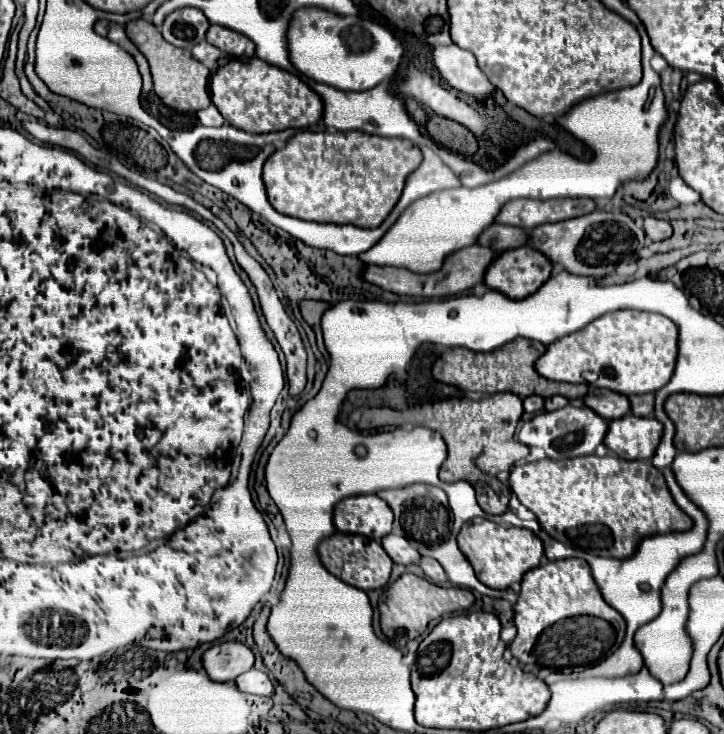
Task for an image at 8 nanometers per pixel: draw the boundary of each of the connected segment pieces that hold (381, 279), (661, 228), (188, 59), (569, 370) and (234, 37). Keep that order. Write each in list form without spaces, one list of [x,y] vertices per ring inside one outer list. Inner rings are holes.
[[[467,246],[463,250],[457,250],[455,254],[451,254],[443,268],[439,272],[431,272],[431,274],[415,274],[411,270],[405,268],[391,268],[391,266],[367,266],[367,270],[363,272],[363,278],[371,284],[377,284],[383,290],[389,292],[397,292],[397,294],[409,294],[409,296],[421,296],[421,298],[447,298],[447,296],[455,296],[461,294],[477,284],[483,284],[485,280],[485,272],[491,266],[491,262],[497,258],[497,252],[485,246]]]
[[[645,218],[645,232],[651,240],[667,240],[673,234],[673,228],[665,220],[657,218]]]
[[[145,18],[131,20],[125,26],[125,30],[127,30],[127,36],[131,38],[131,42],[135,42],[139,46],[139,50],[145,54],[145,58],[149,60],[155,94],[163,100],[165,106],[169,106],[177,112],[197,112],[211,104],[211,96],[209,96],[211,70],[205,64],[201,64],[199,60],[195,60],[189,50],[179,50],[177,46],[171,46],[169,42],[165,42],[165,38],[155,28],[155,24]]]
[[[637,310],[611,312],[583,330],[553,342],[535,362],[535,368],[541,376],[557,382],[583,382],[583,372],[597,372],[599,388],[627,396],[657,392],[673,376],[677,362],[677,336],[679,330],[667,316]]]
[[[209,26],[207,42],[231,56],[255,56],[255,44],[247,36],[223,26]]]

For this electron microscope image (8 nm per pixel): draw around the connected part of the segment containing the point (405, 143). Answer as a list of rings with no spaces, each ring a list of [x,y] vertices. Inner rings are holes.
[[[299,132],[285,148],[273,152],[263,166],[263,182],[271,206],[287,216],[331,224],[377,228],[397,204],[407,176],[417,170],[423,154],[417,144],[401,138],[381,138],[363,132]]]

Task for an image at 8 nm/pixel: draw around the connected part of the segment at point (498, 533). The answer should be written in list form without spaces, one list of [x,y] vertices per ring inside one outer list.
[[[473,518],[471,522],[465,522],[459,532],[459,548],[471,562],[477,578],[489,586],[489,588],[509,588],[513,582],[521,582],[521,578],[537,568],[543,558],[543,542],[539,536],[531,534],[531,530],[525,528],[513,528],[513,526],[499,526],[495,522],[489,522],[485,518]]]

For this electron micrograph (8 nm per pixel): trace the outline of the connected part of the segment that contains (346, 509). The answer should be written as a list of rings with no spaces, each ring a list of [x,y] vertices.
[[[375,494],[351,496],[335,506],[333,522],[339,532],[381,540],[391,532],[393,514],[389,504]]]

